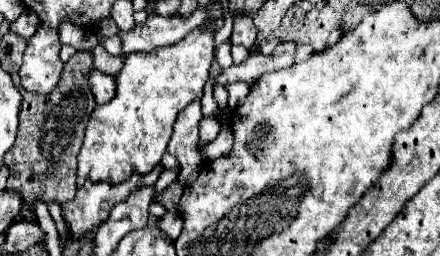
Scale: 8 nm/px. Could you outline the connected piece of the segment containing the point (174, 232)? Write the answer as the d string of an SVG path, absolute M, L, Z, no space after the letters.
M166 212L162 218L160 218L160 230L168 236L168 238L172 238L172 240L176 240L178 236L180 236L180 230L182 230L182 216L178 216L178 212Z

